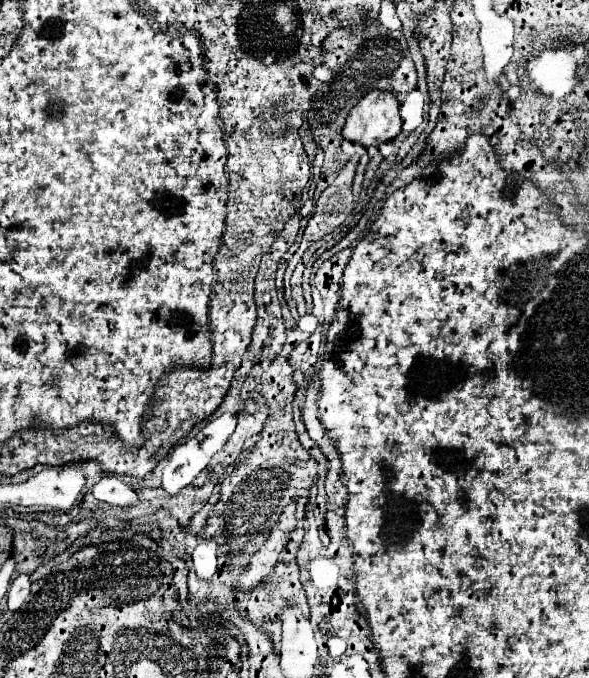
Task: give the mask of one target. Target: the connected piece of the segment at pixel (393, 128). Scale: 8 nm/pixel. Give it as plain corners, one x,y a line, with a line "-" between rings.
371,90
349,112
343,138
365,148
379,146
397,138
401,124
397,96
389,90

